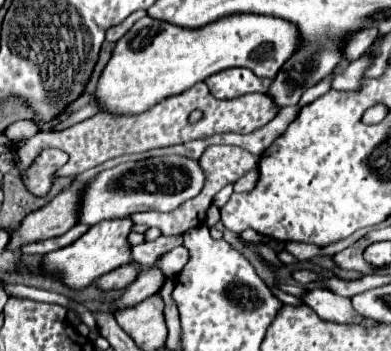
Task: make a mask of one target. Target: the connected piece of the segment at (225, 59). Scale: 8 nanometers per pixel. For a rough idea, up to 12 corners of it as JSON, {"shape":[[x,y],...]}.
{"shape":[[143,17],[93,101],[139,115],[223,69],[273,79],[297,43],[279,17],[179,29]]}

